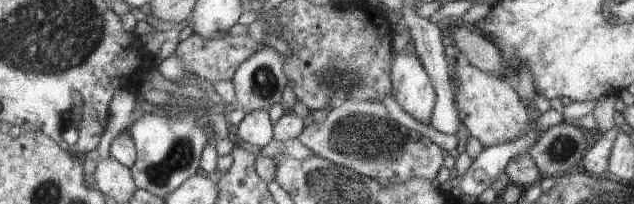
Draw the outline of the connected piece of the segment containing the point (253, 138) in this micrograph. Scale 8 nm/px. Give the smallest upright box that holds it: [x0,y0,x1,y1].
[237,111,275,147]

